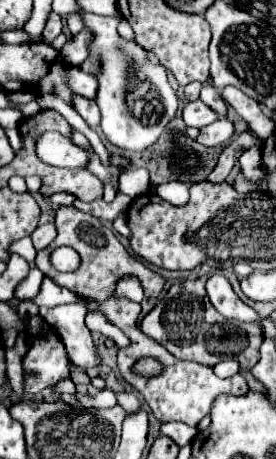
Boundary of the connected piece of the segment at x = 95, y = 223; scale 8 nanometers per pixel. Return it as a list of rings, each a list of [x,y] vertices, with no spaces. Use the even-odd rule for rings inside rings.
[[[65,206],[65,208],[59,208],[59,212],[55,216],[55,228],[57,228],[57,238],[47,248],[43,248],[43,250],[37,252],[35,266],[45,276],[49,276],[51,280],[55,280],[59,286],[75,292],[79,298],[85,298],[85,300],[105,300],[107,296],[113,294],[117,280],[121,276],[125,276],[125,274],[131,274],[131,276],[137,276],[141,280],[147,298],[159,296],[165,280],[157,272],[151,272],[147,266],[143,266],[137,258],[133,258],[123,248],[123,244],[117,240],[117,236],[107,226],[103,226],[95,216],[83,214],[77,208],[73,208],[73,206]],[[57,246],[71,246],[71,248],[75,248],[79,252],[79,256],[81,256],[79,270],[75,270],[75,272],[57,272],[51,266],[49,254]]]

